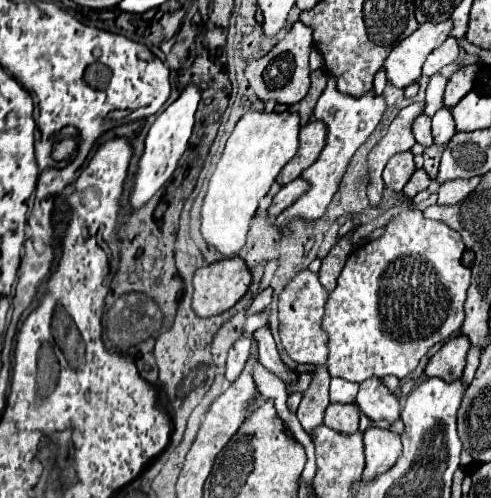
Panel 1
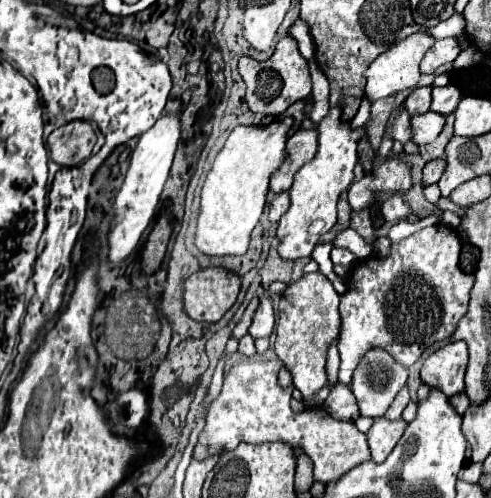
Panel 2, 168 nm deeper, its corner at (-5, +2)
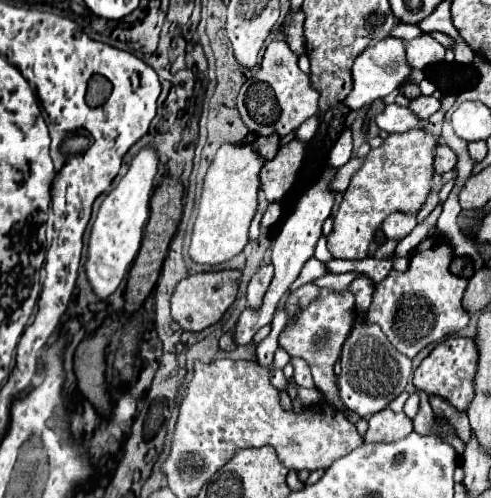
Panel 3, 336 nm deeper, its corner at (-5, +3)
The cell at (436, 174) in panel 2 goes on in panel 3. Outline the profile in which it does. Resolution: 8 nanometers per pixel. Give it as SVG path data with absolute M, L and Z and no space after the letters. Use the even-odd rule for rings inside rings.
M437 145L437 155L435 155L435 171L437 173L447 173L457 165L457 155L445 145Z

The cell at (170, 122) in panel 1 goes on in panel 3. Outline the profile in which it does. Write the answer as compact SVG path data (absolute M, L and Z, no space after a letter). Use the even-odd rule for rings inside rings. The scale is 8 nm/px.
M153 147L141 149L137 157L131 161L127 175L119 181L119 185L105 197L105 201L99 207L97 219L91 227L87 263L85 263L85 273L89 279L91 291L99 299L107 299L117 291L117 287L121 285L121 281L129 271L129 265L133 263L139 251L143 229L149 219L149 199L155 189L157 163L159 163L159 157Z

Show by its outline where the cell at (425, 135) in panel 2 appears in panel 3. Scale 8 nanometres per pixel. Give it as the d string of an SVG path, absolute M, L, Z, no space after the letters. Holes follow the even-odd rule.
M395 103L387 105L377 117L375 123L379 129L387 133L405 133L409 129L423 129L425 121L421 121L417 115L413 115L407 107L399 107Z

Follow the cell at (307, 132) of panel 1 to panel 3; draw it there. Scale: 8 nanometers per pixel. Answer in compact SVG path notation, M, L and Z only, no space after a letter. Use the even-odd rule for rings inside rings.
M293 139L291 143L281 147L271 161L263 165L259 181L269 203L281 201L283 195L293 187L303 157L305 157L305 143Z

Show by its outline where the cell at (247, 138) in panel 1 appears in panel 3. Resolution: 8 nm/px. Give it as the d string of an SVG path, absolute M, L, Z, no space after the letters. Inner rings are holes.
M221 145L203 181L199 211L189 245L189 257L201 265L221 265L247 245L249 223L257 211L259 171L265 159L253 153L251 145Z

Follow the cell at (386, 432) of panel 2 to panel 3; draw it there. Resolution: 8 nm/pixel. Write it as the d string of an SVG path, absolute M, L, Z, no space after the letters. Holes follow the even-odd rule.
M385 407L383 411L371 415L371 417L367 419L367 425L369 425L369 429L367 429L367 433L365 433L365 443L393 443L393 441L397 441L397 439L407 437L407 435L413 431L413 421L411 421L405 413L395 413L395 411L391 411L389 407Z

